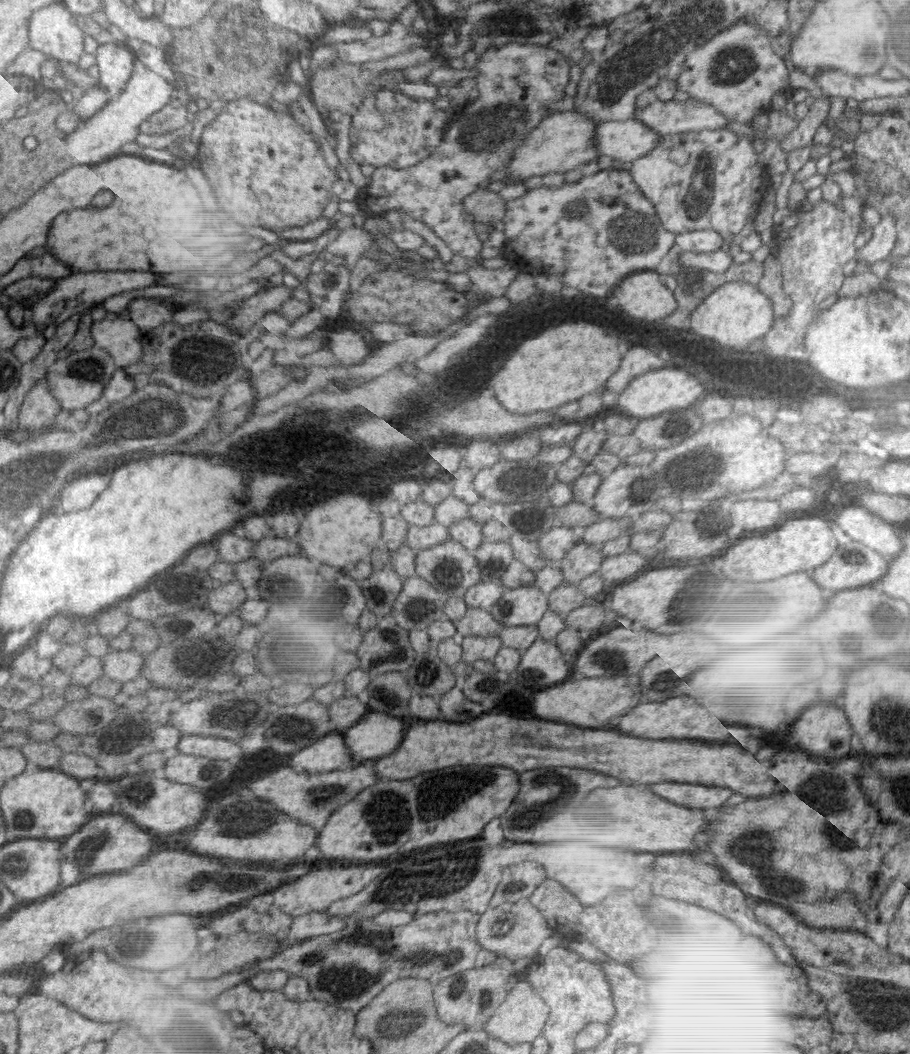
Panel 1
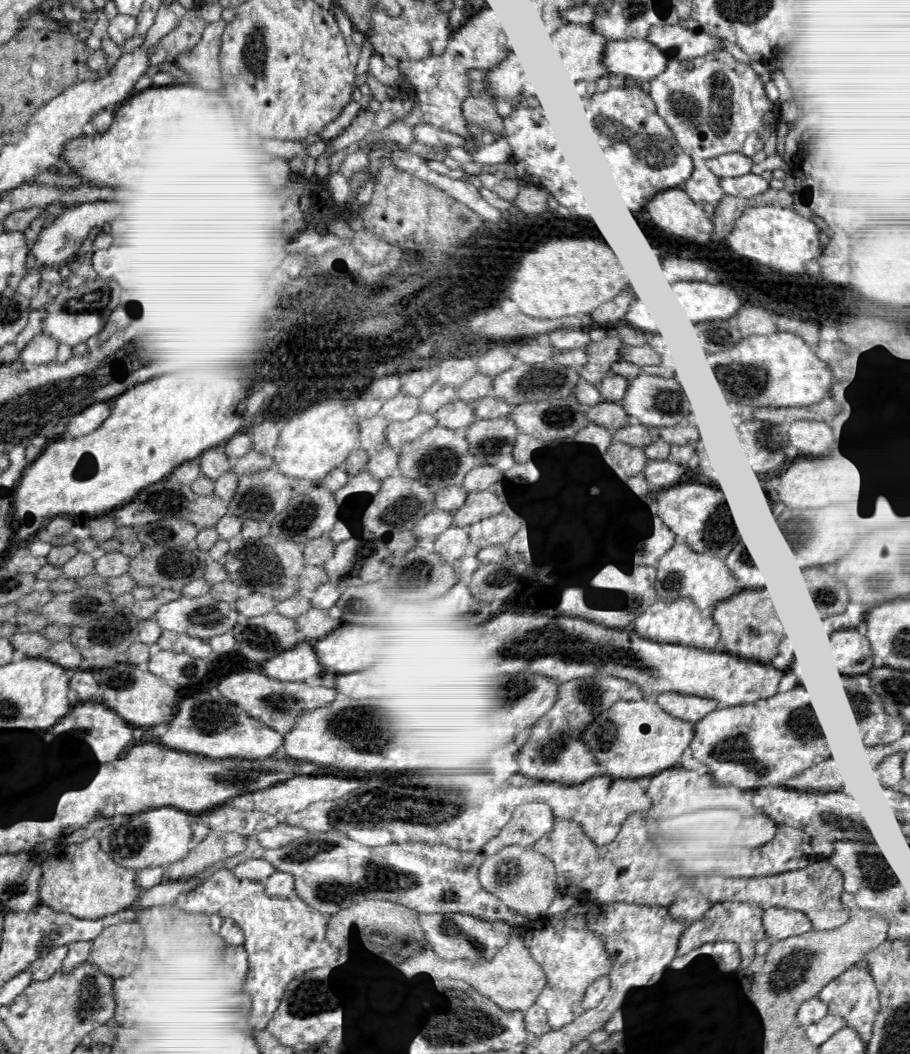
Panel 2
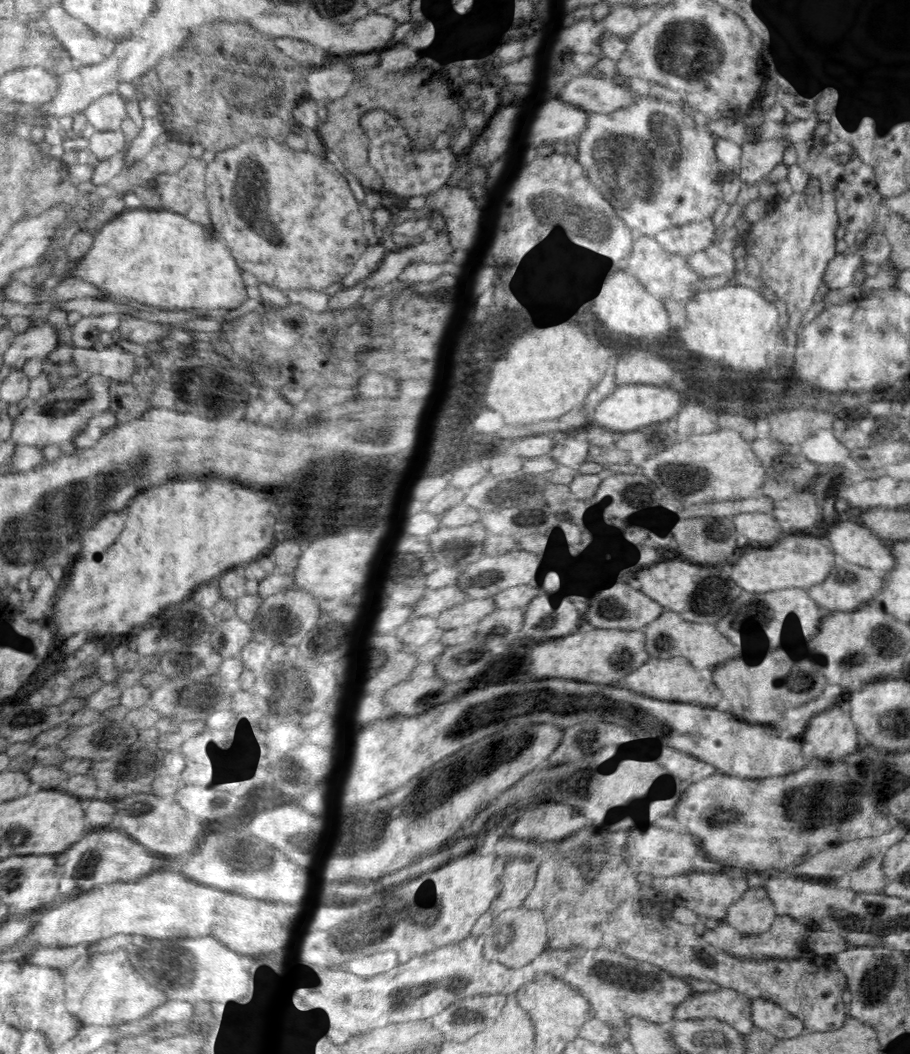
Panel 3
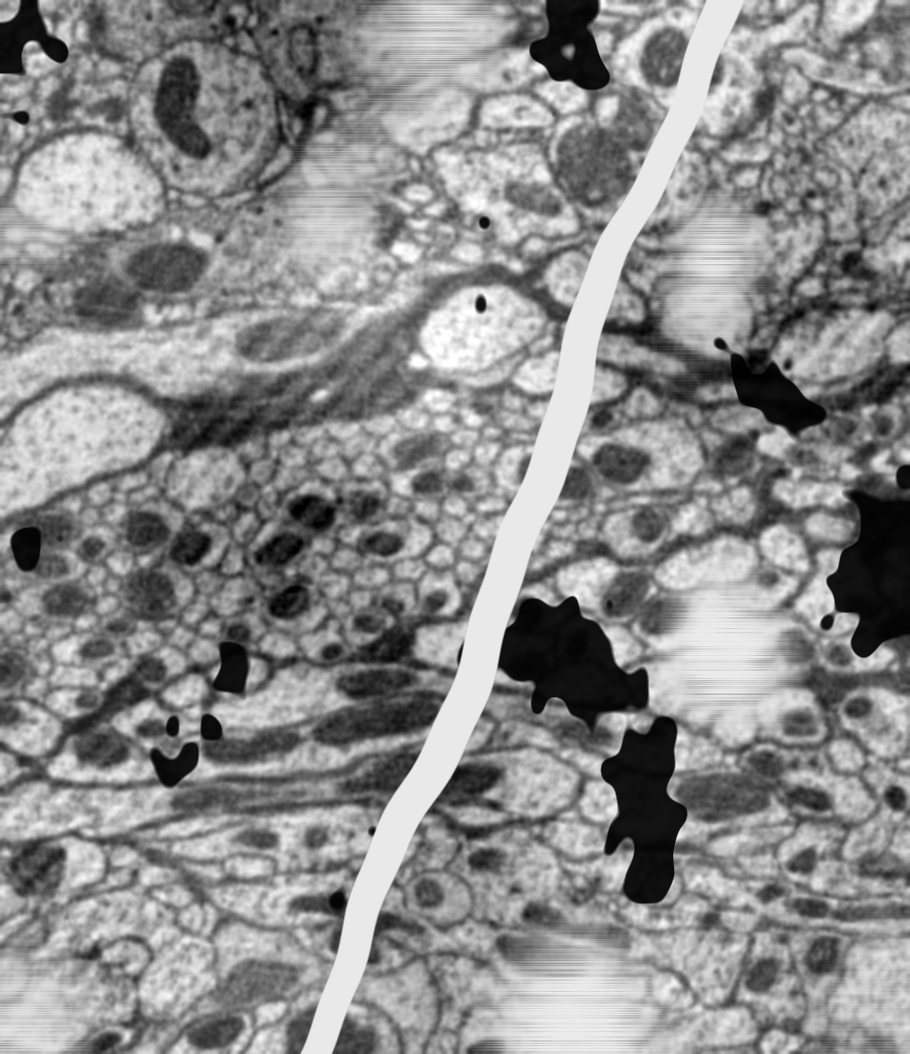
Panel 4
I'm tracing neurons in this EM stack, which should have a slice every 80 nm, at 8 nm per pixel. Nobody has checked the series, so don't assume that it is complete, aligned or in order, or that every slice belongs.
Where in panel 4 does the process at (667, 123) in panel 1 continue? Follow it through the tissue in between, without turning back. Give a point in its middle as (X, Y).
(562, 94)

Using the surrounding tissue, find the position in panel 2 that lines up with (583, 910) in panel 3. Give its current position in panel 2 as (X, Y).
(598, 857)

